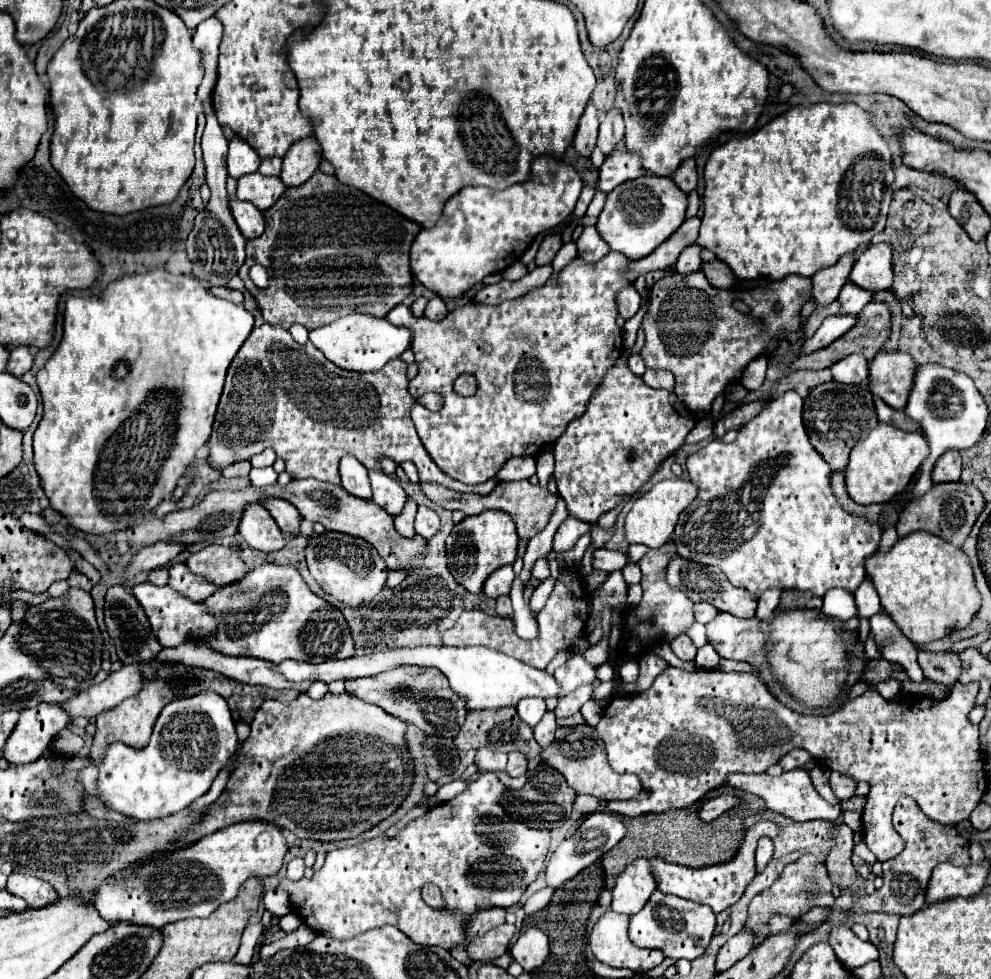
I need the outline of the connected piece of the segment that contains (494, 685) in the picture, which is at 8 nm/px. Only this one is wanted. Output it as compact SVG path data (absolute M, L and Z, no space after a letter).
M421 645L421 647L403 647L391 649L397 655L397 667L405 663L415 665L433 665L437 667L449 683L451 689L465 697L467 709L501 709L501 707L515 707L523 697L559 697L561 685L555 681L553 675L547 671L539 671L529 667L501 651L489 647L447 647L447 645Z

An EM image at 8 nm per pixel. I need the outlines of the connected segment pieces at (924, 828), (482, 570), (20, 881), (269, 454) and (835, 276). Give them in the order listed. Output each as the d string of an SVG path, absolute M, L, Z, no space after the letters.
M909 797L899 799L893 813L893 825L907 845L901 855L889 861L883 861L883 887L877 889L873 895L855 901L849 909L851 913L873 913L873 911L877 913L879 911L879 913L889 913L889 915L899 915L899 917L913 915L925 905L925 887L929 883L931 871L939 863L947 861L957 867L967 867L971 863L969 841L961 837L959 833L955 833L955 827L941 827L939 823L933 823L931 819L927 819L927 815L919 809L919 805Z
M487 511L475 517L465 517L461 523L453 527L449 533L447 547L447 567L455 581L463 585L469 593L481 593L485 579L499 567L513 565L517 557L517 529L513 527L513 519L503 511Z
M23 873L9 875L5 889L9 893L25 899L29 903L29 907L33 907L33 909L41 909L59 897L55 893L55 889L51 887L51 883L31 877L31 875L23 875Z
M265 449L259 455L253 455L249 459L249 463L251 463L251 467L269 467L269 465L275 463L275 451L273 449Z
M855 253L847 255L845 259L839 259L837 265L821 269L811 277L811 285L813 285L811 297L815 299L815 305L829 305L829 303L833 303L837 299L841 287L849 279L855 257L857 257Z

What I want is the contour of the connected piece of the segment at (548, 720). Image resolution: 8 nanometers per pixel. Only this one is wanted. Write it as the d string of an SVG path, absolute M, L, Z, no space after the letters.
M547 711L547 715L537 723L535 727L535 739L537 743L545 749L549 747L549 743L553 743L555 739L555 729L557 729L557 723L555 723L555 713L553 711Z

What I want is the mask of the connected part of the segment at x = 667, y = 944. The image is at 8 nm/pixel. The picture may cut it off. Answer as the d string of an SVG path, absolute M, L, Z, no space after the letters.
M655 891L649 903L631 917L629 923L629 939L637 947L659 949L665 957L671 959L697 959L709 947L709 941L715 931L715 913L709 905L699 905L693 901L683 901L675 895L661 895Z

